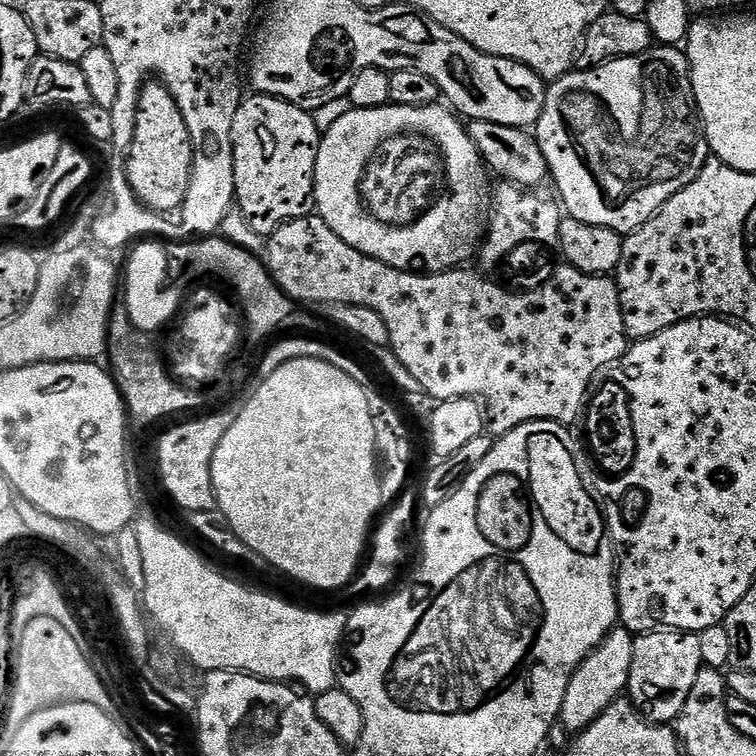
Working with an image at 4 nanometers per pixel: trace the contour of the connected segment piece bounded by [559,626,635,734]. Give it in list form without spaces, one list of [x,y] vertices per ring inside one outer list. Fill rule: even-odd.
[[[617,626],[605,636],[603,642],[588,655],[566,688],[562,702],[560,719],[566,729],[578,734],[589,727],[607,710],[614,701],[618,700],[628,687],[630,666],[633,665],[633,633],[623,626]]]

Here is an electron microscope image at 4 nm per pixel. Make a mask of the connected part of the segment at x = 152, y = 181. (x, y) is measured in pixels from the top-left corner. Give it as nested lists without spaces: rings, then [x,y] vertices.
[[[152,78],[145,81],[140,88],[139,102],[136,103],[134,138],[125,159],[125,172],[128,184],[134,190],[136,199],[144,207],[161,214],[170,214],[179,211],[184,204],[192,177],[193,144],[189,128],[182,118],[177,100],[170,94],[168,87],[159,80]]]

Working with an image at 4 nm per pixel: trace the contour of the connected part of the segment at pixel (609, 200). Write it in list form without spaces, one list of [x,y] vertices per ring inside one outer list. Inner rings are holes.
[[[653,46],[637,56],[618,58],[583,70],[573,70],[567,72],[561,80],[551,81],[544,94],[540,121],[534,125],[534,135],[548,163],[551,183],[556,183],[556,188],[560,191],[558,200],[563,211],[578,222],[586,222],[590,226],[606,226],[621,234],[634,232],[647,220],[651,220],[668,199],[678,194],[678,190],[690,186],[690,182],[698,178],[698,174],[704,169],[704,163],[710,158],[708,139],[704,136],[700,113],[696,111],[696,95],[692,89],[692,68],[688,65],[687,55],[676,46]]]

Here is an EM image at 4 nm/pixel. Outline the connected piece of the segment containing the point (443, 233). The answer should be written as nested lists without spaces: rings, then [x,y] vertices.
[[[439,103],[430,105],[404,105],[387,104],[374,110],[362,110],[353,108],[351,112],[338,118],[330,130],[323,133],[318,158],[316,159],[316,198],[314,201],[315,211],[324,219],[326,226],[342,238],[354,250],[366,254],[375,260],[386,262],[403,272],[419,272],[421,274],[435,274],[438,272],[450,272],[459,269],[468,259],[473,259],[478,245],[486,232],[486,213],[490,208],[490,188],[488,192],[489,169],[480,156],[478,146],[470,138],[465,121],[455,111],[447,107],[440,108]]]

